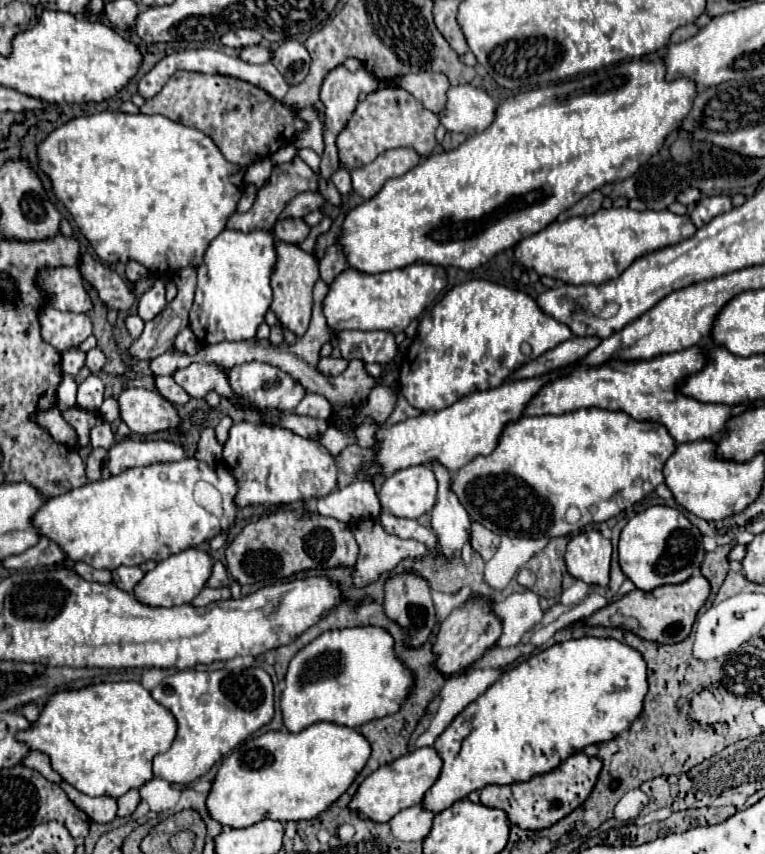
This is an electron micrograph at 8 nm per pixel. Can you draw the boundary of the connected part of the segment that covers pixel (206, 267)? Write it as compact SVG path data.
M223 230L215 240L211 240L203 262L197 268L195 300L189 312L189 328L199 344L255 338L255 332L271 304L269 280L275 260L275 236L269 230Z

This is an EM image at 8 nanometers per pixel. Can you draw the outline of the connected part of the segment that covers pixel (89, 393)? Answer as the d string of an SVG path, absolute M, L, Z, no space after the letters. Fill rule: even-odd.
M89 376L85 382L79 384L77 390L77 408L85 412L99 412L99 406L103 404L103 382L97 376Z

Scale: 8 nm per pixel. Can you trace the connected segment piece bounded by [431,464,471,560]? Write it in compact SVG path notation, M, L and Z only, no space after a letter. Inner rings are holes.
M431 464L431 468L439 482L437 502L431 510L431 528L437 534L443 556L453 560L453 556L471 542L471 518L459 498L449 490L451 474L441 464Z

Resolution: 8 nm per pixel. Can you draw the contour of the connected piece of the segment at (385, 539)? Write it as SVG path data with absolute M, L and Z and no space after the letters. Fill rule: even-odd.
M361 520L353 526L353 536L359 544L359 558L355 564L355 572L353 572L353 588L367 588L369 584L377 582L383 574L393 572L401 560L405 558L413 558L413 560L421 560L427 556L429 548L423 542L417 540L403 540L397 536L389 536L381 524L377 520Z

